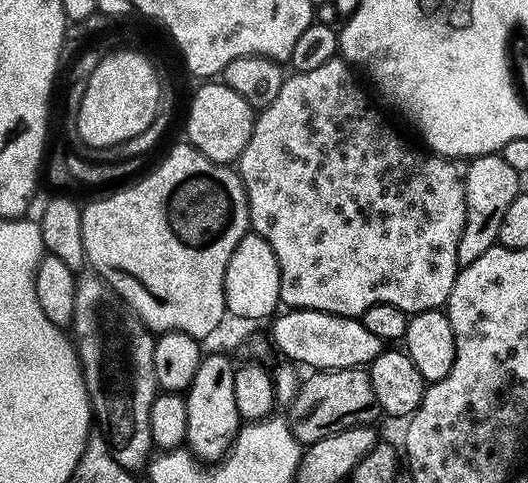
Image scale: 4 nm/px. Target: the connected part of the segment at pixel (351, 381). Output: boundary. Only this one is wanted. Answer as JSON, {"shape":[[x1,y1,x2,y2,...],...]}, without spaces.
{"shape":[[359,368,356,370,324,370,321,372,314,372,309,375,311,378,306,383,299,385,294,391,293,398,289,399,288,406,290,406,290,414,288,413,288,429,292,432,292,436,300,444,309,444,316,440,324,440,324,436,332,436,336,432,344,432,348,428,356,428,357,426,371,425,375,420,374,417,379,417,380,411,378,408,378,401,376,400,376,392,372,392,372,380,369,373,365,369]]}

